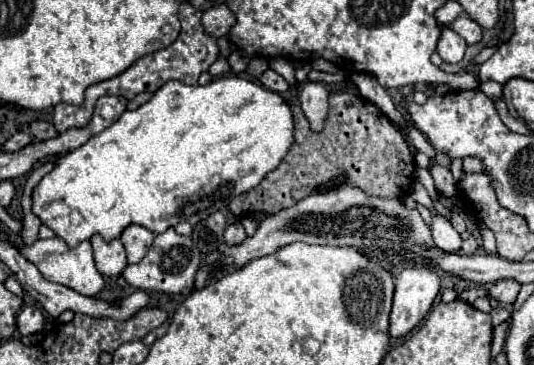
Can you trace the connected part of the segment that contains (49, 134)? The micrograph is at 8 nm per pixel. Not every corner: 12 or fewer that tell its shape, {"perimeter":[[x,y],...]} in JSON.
{"perimeter":[[51,122],[31,124],[35,140],[55,138],[59,132]]}

